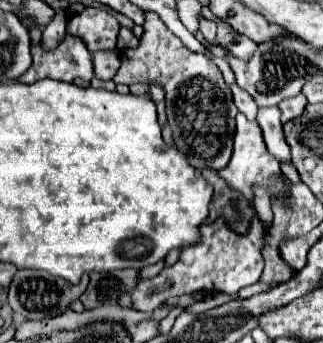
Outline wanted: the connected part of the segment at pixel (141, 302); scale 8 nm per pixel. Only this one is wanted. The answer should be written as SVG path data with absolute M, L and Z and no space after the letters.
M259 219L253 221L247 235L233 233L223 221L215 221L213 225L203 225L201 245L183 249L183 253L179 255L179 261L173 267L163 269L153 279L145 279L137 283L135 291L131 293L133 309L135 311L155 311L167 299L177 297L177 295L191 295L193 291L237 293L239 289L257 283L263 271L263 257L261 257L263 239L265 239L265 229Z

